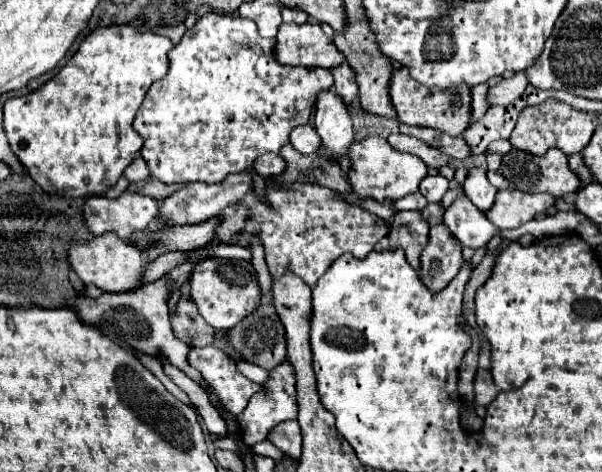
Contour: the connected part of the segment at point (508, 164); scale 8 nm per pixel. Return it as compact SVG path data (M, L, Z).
M556 148L548 150L544 156L532 156L528 152L520 150L510 150L502 158L502 168L500 174L510 180L518 190L522 192L546 192L556 198L564 198L568 194L574 194L580 190L580 178L576 172L570 170L568 166L568 156Z

